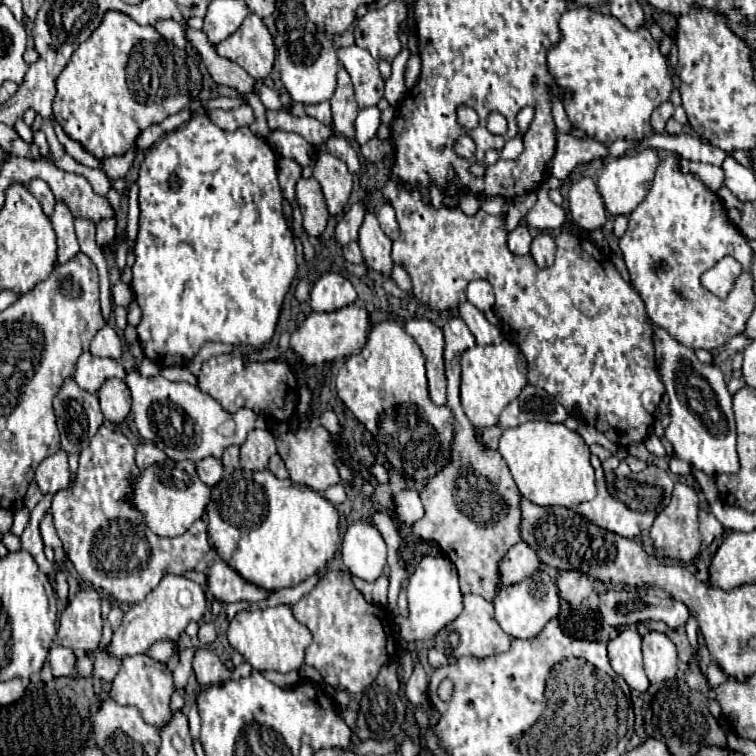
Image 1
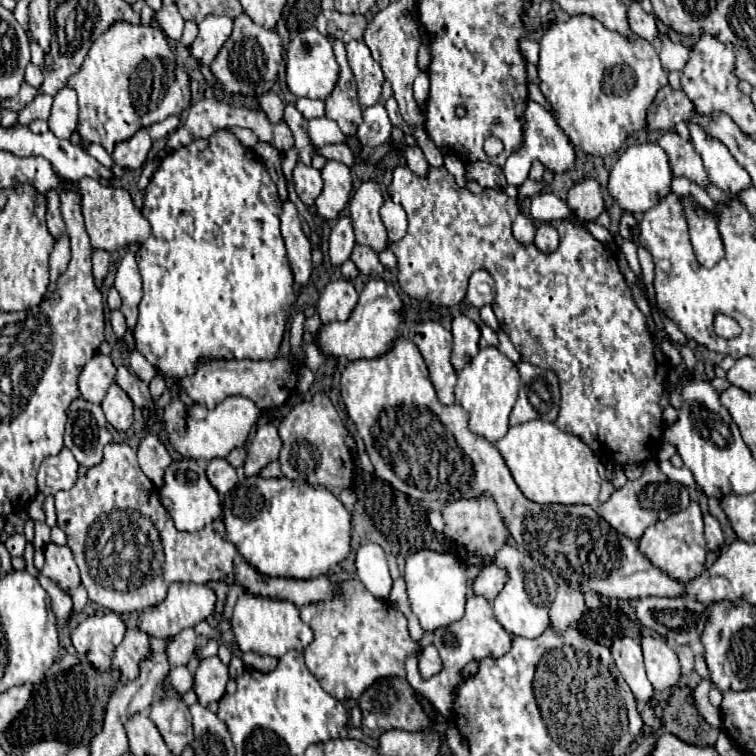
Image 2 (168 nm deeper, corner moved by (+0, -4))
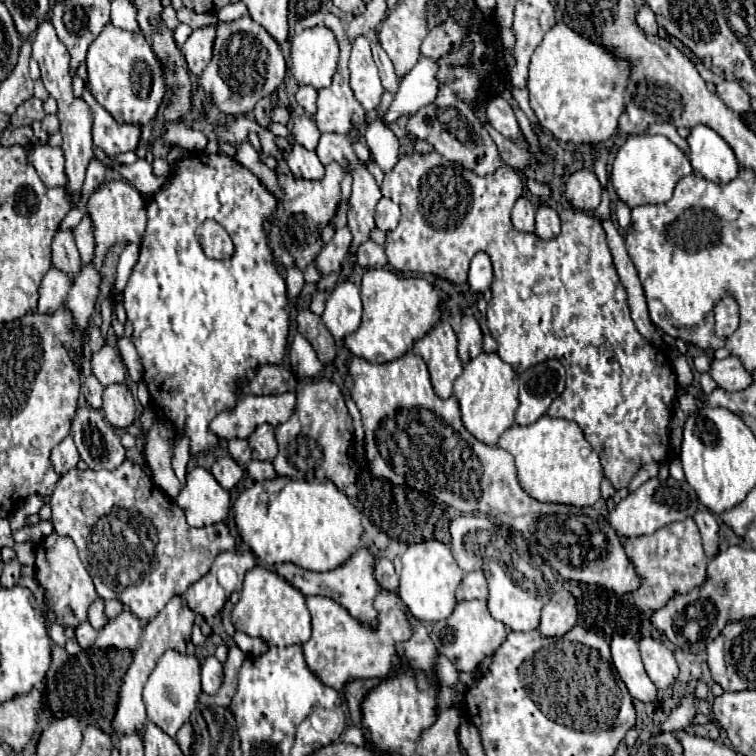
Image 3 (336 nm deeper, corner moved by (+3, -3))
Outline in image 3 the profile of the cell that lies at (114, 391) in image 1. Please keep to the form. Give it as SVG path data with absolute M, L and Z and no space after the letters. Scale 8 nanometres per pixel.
M108 385L104 389L104 405L102 411L114 427L130 427L134 421L134 399L126 385Z

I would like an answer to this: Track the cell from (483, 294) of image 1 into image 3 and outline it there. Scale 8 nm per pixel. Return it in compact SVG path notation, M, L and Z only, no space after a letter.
M486 253L474 255L468 271L468 285L472 293L486 293L492 283L492 263Z

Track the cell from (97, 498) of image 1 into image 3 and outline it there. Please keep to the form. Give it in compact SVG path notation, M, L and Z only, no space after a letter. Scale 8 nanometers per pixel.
M126 459L112 471L68 471L58 479L54 495L50 499L50 507L54 531L62 537L68 535L76 543L80 561L90 573L100 599L118 599L138 619L144 621L154 619L154 615L158 615L176 593L182 593L186 587L202 579L222 551L232 551L236 547L236 539L232 537L226 523L214 523L200 529L190 527L180 507L172 503L172 499L162 495L162 491L154 487L144 469L130 459Z

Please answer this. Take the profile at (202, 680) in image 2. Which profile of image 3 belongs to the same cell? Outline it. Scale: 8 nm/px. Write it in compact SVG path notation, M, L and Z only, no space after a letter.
M214 655L206 657L200 665L200 671L202 671L202 691L214 695L222 685L222 663Z

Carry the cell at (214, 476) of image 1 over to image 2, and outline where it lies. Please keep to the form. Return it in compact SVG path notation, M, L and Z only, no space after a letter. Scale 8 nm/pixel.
M215 458L215 460L211 460L207 464L207 478L209 478L209 482L215 486L215 490L219 494L229 492L239 480L235 468L223 458Z

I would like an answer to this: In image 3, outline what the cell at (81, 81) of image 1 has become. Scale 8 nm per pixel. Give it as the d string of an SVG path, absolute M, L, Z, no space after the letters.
M108 23L88 47L86 71L90 93L118 123L148 125L156 117L166 93L166 83L152 45L142 33L130 33Z

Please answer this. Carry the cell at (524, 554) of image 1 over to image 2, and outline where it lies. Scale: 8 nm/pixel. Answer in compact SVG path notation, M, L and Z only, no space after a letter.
M485 566L475 576L475 580L471 584L471 590L491 602L499 594L499 590L505 586L505 582L507 582L505 570L497 568L497 566Z

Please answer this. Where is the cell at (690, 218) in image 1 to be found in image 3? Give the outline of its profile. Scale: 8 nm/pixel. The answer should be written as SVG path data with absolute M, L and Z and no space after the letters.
M722 299L716 305L716 335L730 337L738 329L738 305L734 299Z

